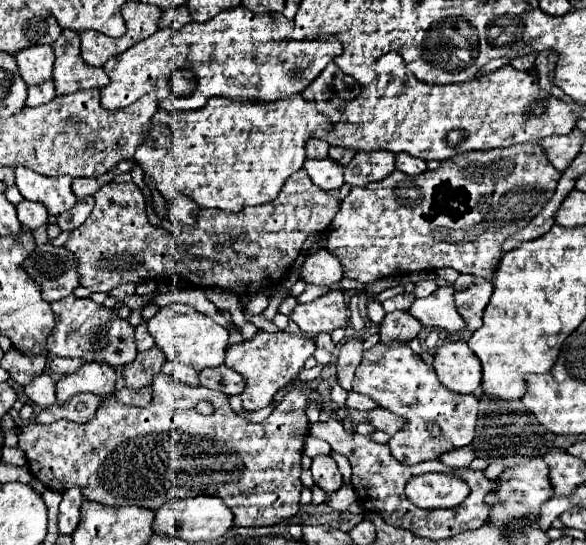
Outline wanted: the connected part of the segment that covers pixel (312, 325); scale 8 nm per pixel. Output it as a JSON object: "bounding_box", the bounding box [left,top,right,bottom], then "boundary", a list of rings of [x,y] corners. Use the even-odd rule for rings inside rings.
{"bounding_box":[289,289,347,337],"boundary":[[[329,289],[325,295],[311,303],[297,305],[289,315],[291,321],[299,325],[299,329],[311,337],[319,333],[331,333],[337,327],[347,329],[347,305],[343,293],[339,289]]]}

